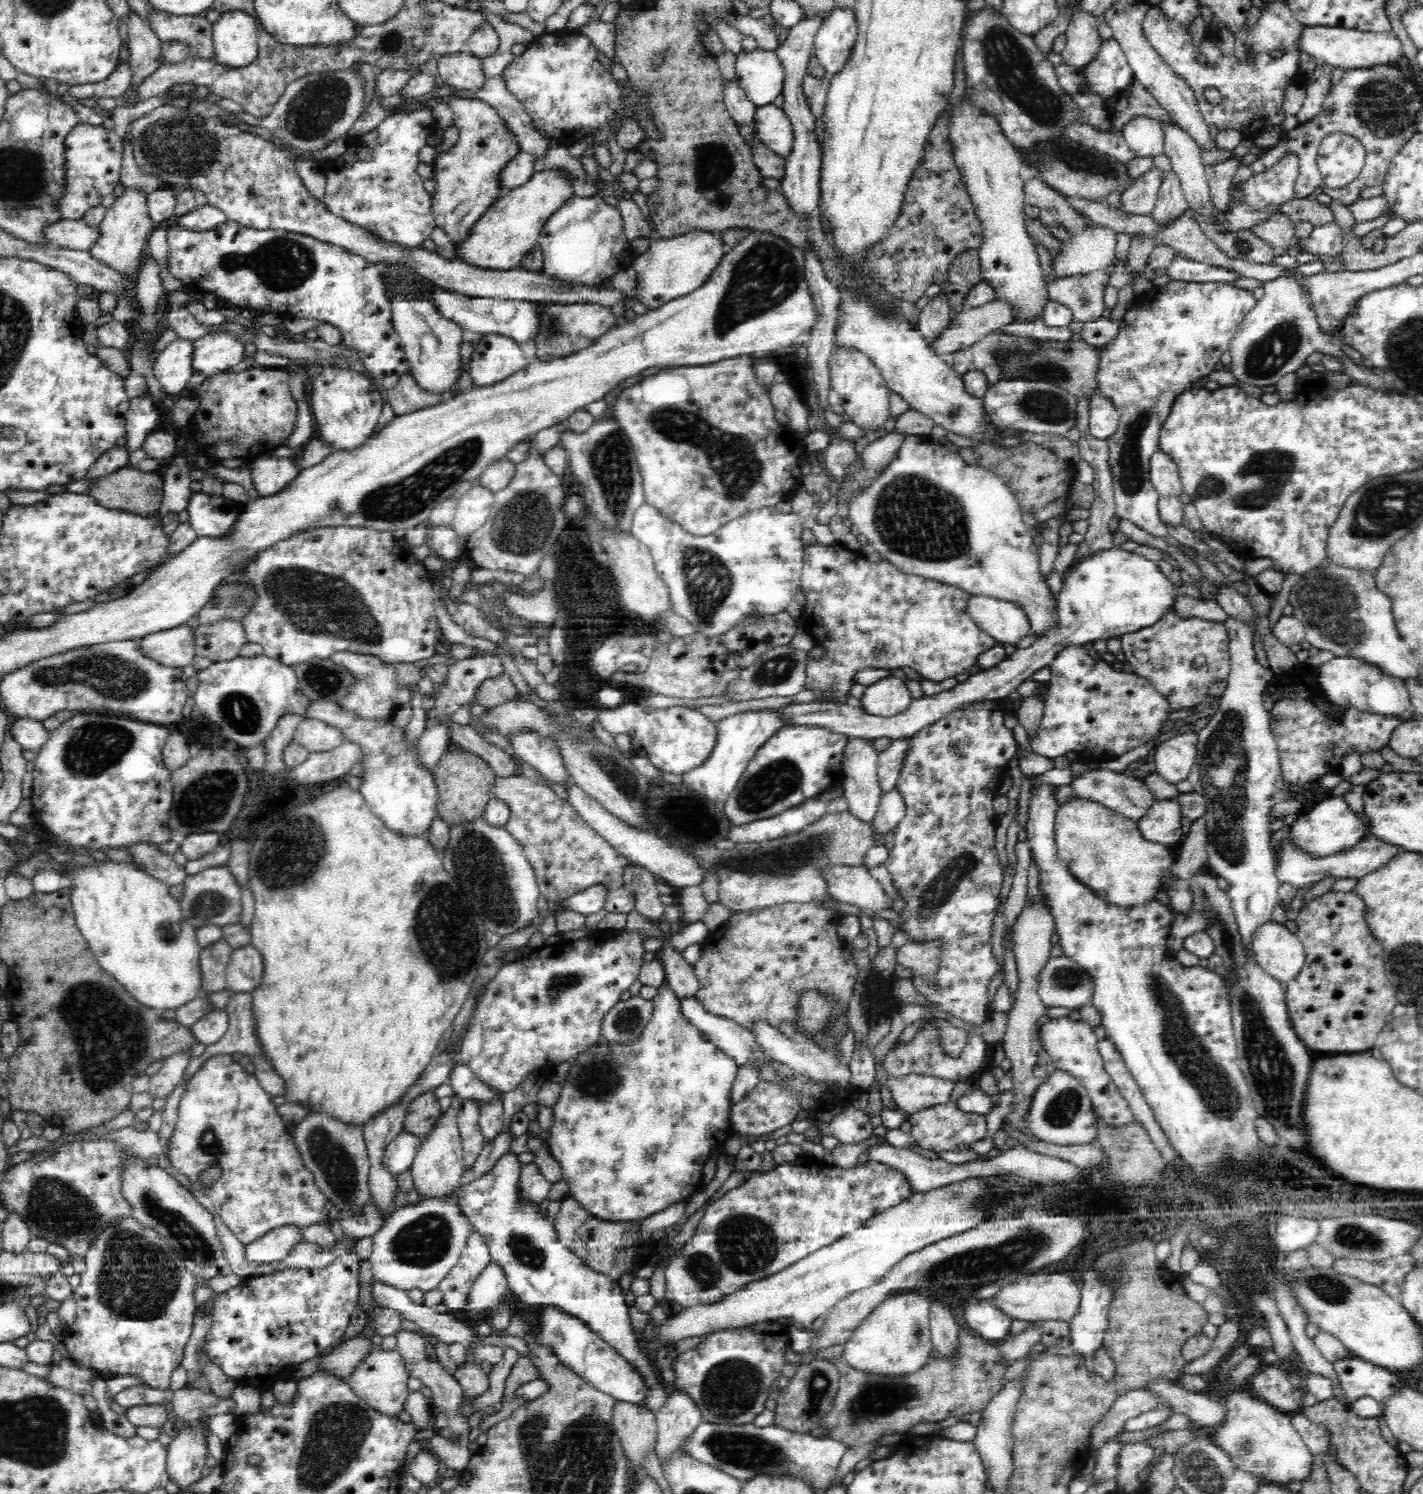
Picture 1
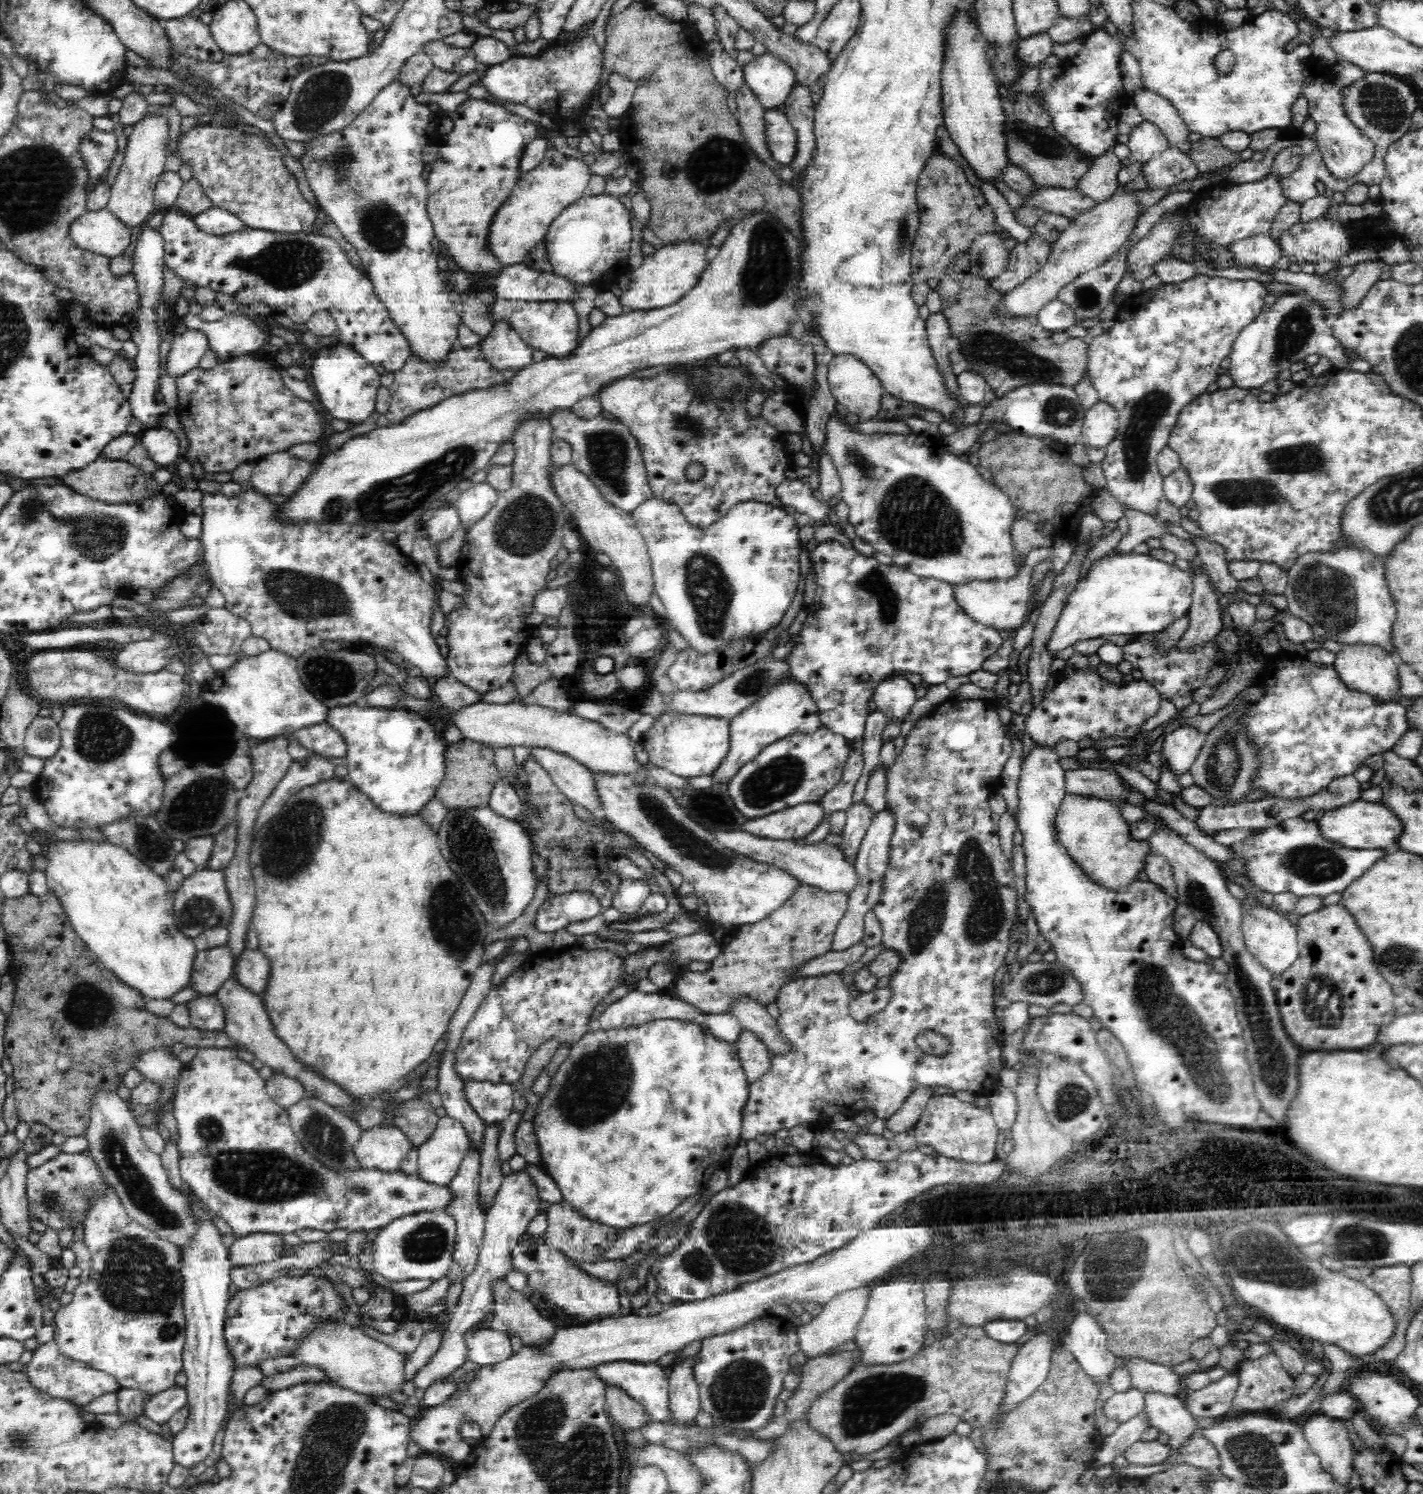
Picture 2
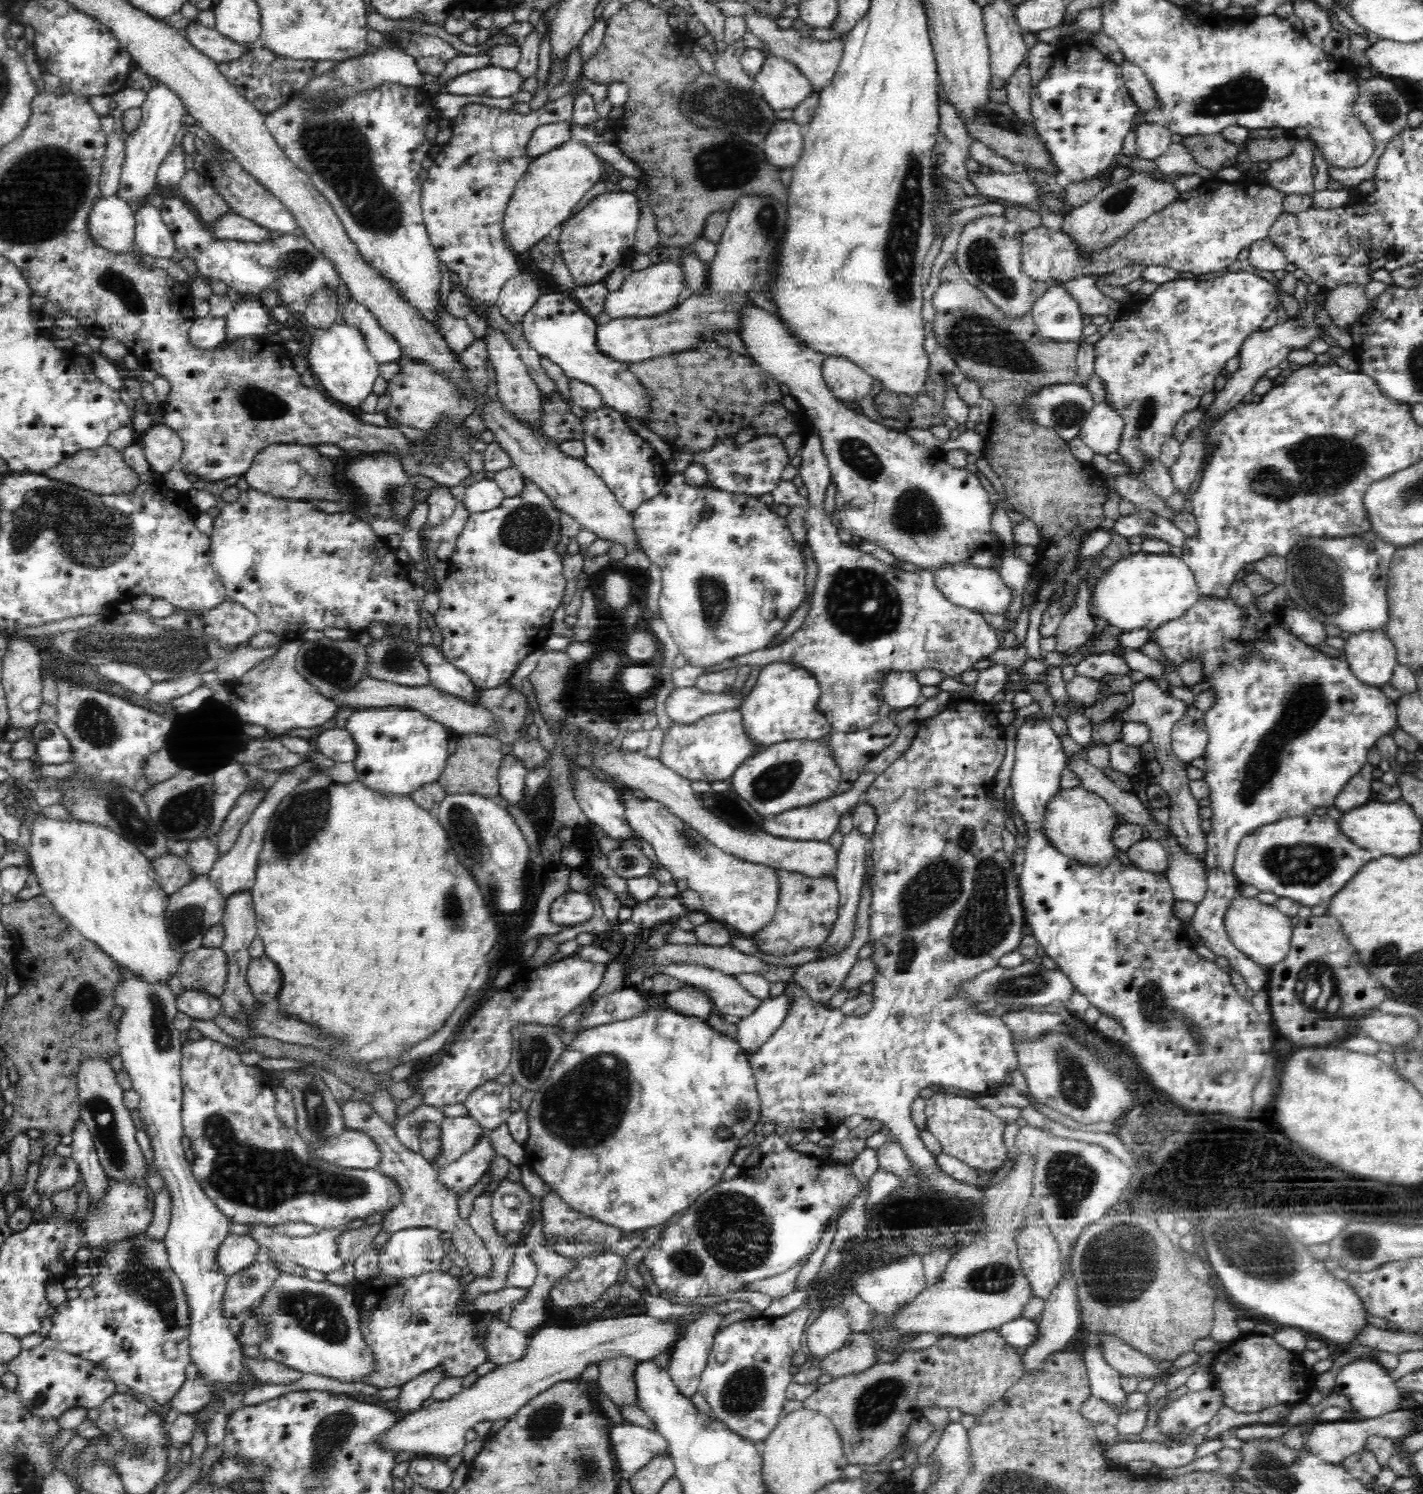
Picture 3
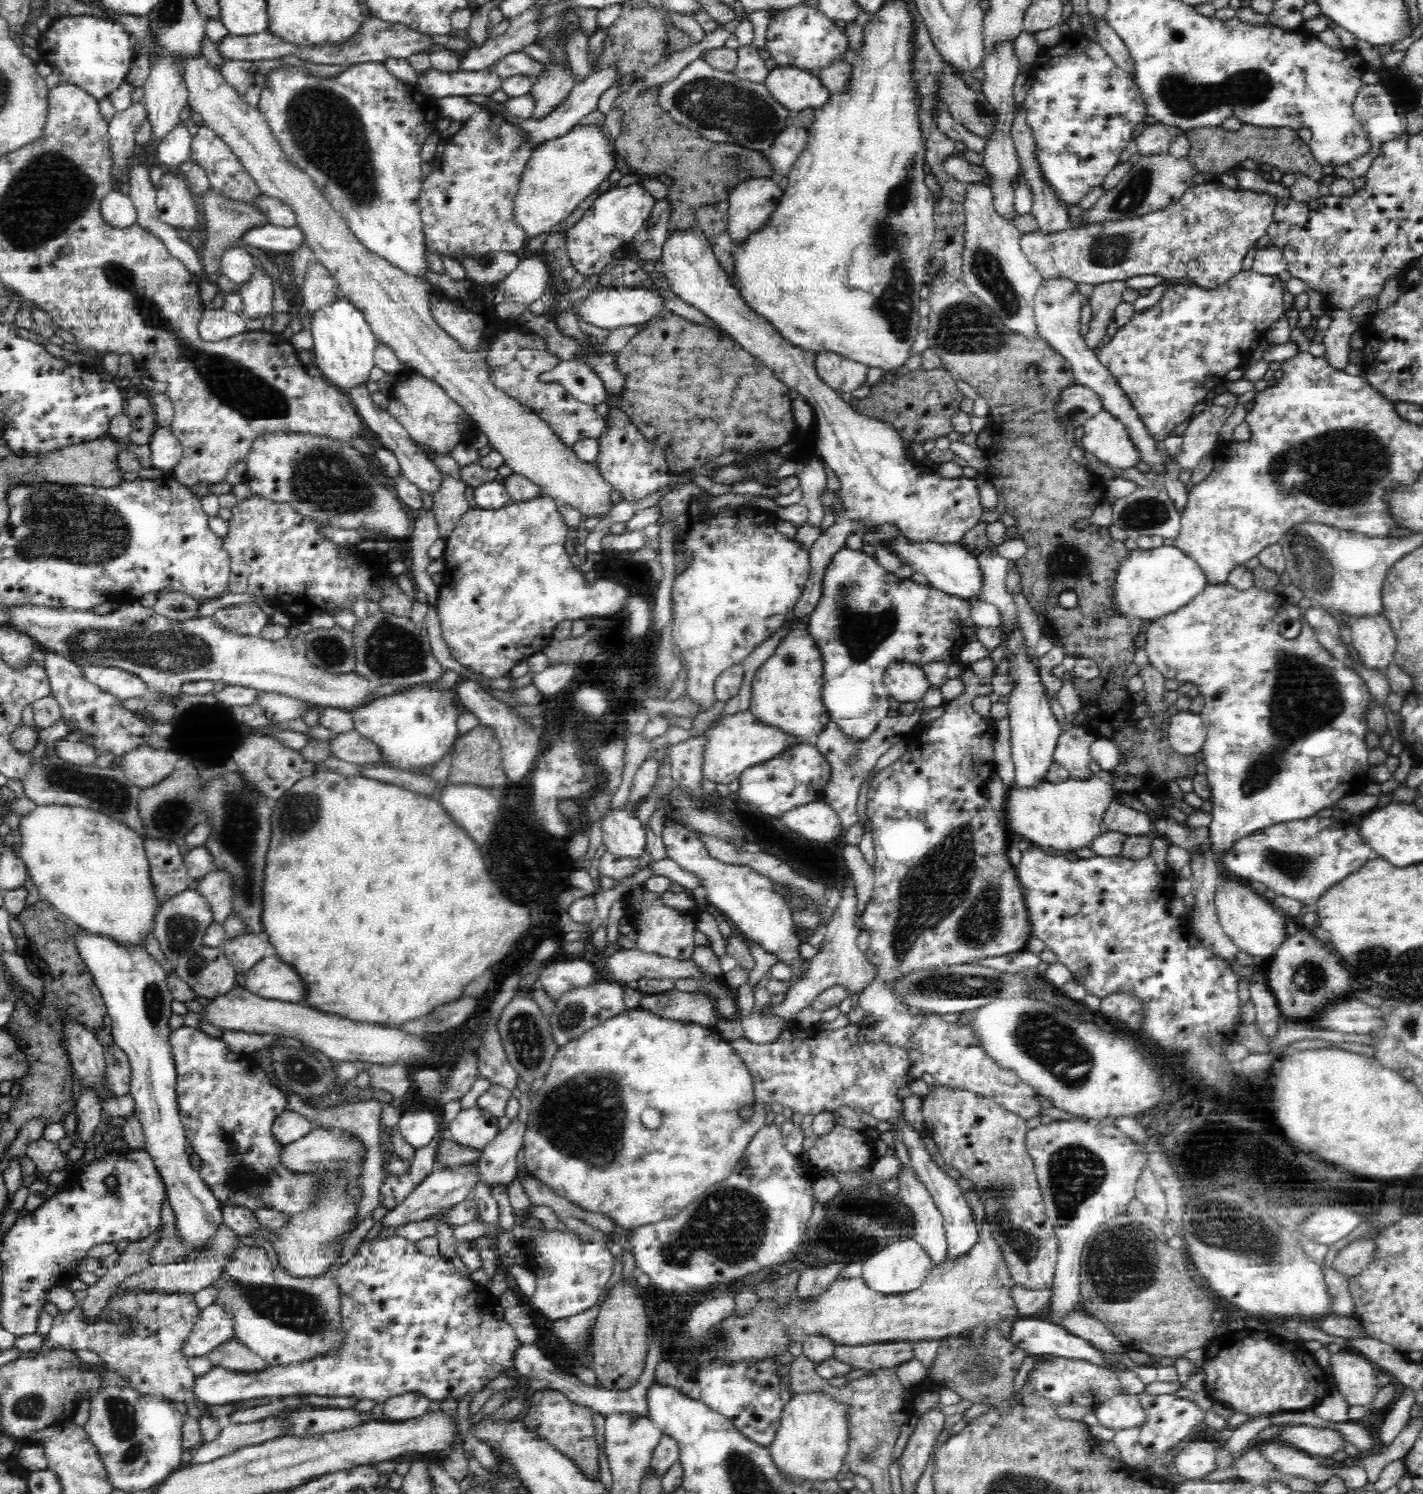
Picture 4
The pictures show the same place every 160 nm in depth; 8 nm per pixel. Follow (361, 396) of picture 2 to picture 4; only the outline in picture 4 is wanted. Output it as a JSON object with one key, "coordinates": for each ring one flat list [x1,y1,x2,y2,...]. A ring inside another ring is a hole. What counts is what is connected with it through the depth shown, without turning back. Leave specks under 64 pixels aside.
{"coordinates":[[342,296,334,298,334,302,318,309,312,317,311,348,314,364,320,369,322,376,330,379,338,390,356,390,358,386,366,386,370,371,375,366,374,351,378,340,364,315]]}

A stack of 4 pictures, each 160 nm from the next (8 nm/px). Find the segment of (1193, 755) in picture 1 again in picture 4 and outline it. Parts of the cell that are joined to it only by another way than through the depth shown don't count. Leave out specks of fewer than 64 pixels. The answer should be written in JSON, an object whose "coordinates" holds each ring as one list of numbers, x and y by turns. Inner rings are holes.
{"coordinates":[[1189,710,1171,715,1167,733,1171,747,1182,755,1195,755,1200,752,1207,737,1201,716]]}

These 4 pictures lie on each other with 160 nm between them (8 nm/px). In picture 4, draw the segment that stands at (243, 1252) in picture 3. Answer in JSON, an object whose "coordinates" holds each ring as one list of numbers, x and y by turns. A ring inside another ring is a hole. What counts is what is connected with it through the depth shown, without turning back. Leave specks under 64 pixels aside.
{"coordinates":[[222,1224,218,1227,213,1240,201,1252,197,1260,190,1262,174,1262,168,1264,152,1264,146,1270,137,1272,128,1277,120,1286,121,1290,157,1290,164,1294,195,1294,202,1288,210,1286,211,1282,218,1280,225,1266,233,1261,233,1254,236,1247,239,1246,239,1235,237,1235,228,1226]]}

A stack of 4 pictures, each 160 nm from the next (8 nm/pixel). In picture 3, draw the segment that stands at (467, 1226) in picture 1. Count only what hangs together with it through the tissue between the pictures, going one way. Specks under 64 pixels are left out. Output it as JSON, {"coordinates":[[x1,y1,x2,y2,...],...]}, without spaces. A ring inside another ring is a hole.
{"coordinates":[[414,1226,390,1233,382,1250,378,1254,380,1269,388,1277,414,1277,420,1273,433,1270,440,1266,446,1255,444,1249,447,1243,440,1238,441,1229,436,1226]]}

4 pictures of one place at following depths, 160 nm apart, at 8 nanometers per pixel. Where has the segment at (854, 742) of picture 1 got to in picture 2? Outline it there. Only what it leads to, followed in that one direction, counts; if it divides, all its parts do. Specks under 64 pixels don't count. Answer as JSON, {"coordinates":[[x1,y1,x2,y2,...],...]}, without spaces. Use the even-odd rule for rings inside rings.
{"coordinates":[[863,800,860,802,852,802,852,805,845,812,846,820,841,845,845,859,853,863,862,838,864,838,868,826,870,826,875,812]]}

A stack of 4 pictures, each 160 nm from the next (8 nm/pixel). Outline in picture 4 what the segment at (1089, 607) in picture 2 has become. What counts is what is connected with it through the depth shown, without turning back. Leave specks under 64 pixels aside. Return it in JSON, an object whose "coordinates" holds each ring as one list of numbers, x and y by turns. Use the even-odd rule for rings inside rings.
{"coordinates":[[1178,547,1137,548,1118,566,1110,600,1124,617,1134,616,1152,622,1186,606,1206,585,1205,574,1198,563]]}

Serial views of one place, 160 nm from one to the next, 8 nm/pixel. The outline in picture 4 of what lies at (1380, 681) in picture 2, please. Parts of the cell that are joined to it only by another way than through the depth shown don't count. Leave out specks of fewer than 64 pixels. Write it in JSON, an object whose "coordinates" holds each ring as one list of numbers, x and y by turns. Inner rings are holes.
{"coordinates":[[1382,614,1362,617,1350,629,1351,643,1361,664,1384,673,1393,663,1397,647,1396,636,1386,617]]}

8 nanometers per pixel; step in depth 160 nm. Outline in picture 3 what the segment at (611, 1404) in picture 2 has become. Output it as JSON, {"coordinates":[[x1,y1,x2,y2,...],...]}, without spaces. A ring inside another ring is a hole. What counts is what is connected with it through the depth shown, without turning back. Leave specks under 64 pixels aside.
{"coordinates":[[630,1358,606,1359,599,1362,599,1387,619,1409,638,1405,635,1369,639,1362]]}

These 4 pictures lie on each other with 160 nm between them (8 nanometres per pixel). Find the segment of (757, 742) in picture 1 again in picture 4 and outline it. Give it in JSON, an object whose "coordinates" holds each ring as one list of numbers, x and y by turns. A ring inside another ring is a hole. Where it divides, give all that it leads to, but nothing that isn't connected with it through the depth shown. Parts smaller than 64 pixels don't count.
{"coordinates":[[807,616,803,621,794,623,789,633,779,642,771,657,762,663,760,670,756,672,756,676,751,682,750,704,747,708,758,721,762,722,762,725,782,729,784,733,788,733,788,736,794,737,796,742,806,740,811,736,818,736,829,723,828,711,821,699,824,674,822,655,818,651,818,646,814,645,812,635,808,634,808,623,806,622]]}

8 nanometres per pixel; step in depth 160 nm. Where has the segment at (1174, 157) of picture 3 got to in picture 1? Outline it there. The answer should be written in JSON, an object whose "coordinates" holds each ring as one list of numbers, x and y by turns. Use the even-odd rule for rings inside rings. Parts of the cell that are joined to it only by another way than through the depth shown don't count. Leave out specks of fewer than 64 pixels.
{"coordinates":[[1152,166,1133,182,1132,188,1128,188,1124,194,1121,194,1120,209,1131,215,1150,215,1155,207,1160,178,1162,178,1162,174]]}

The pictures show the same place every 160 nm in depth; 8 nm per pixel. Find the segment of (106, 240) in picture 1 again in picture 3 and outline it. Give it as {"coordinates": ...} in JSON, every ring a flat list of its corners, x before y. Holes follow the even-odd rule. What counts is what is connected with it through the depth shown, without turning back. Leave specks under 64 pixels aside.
{"coordinates":[[162,83,152,86,147,92,147,99,142,104,141,111,140,124,132,132,124,134,124,162,115,195,128,205,145,202,146,197,155,192,157,170,174,146,176,132,188,120,181,98]]}

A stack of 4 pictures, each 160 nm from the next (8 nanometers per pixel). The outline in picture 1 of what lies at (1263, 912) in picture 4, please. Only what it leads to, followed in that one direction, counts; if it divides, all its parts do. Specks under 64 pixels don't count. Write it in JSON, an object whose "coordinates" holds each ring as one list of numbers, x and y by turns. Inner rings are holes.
{"coordinates":[[1266,921,1254,932,1252,953,1266,974,1278,982,1292,980,1305,964,1302,942,1285,926]]}

